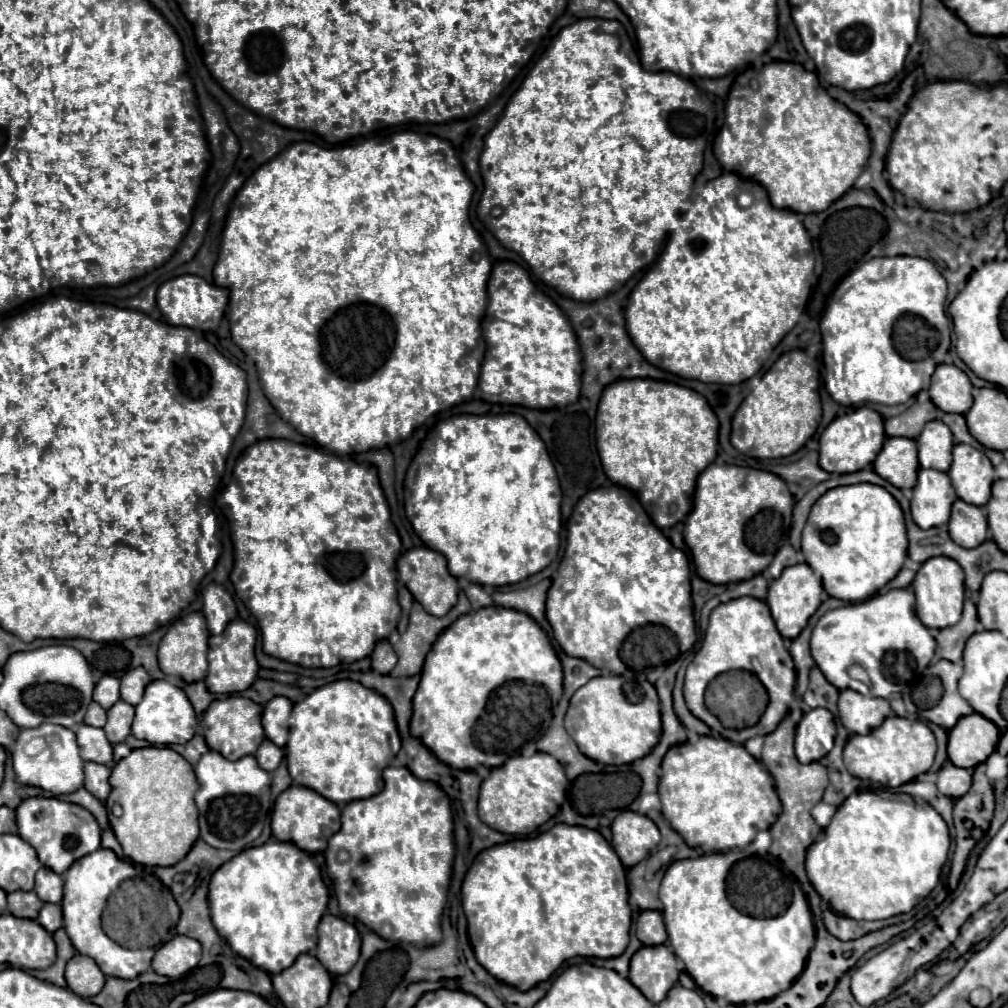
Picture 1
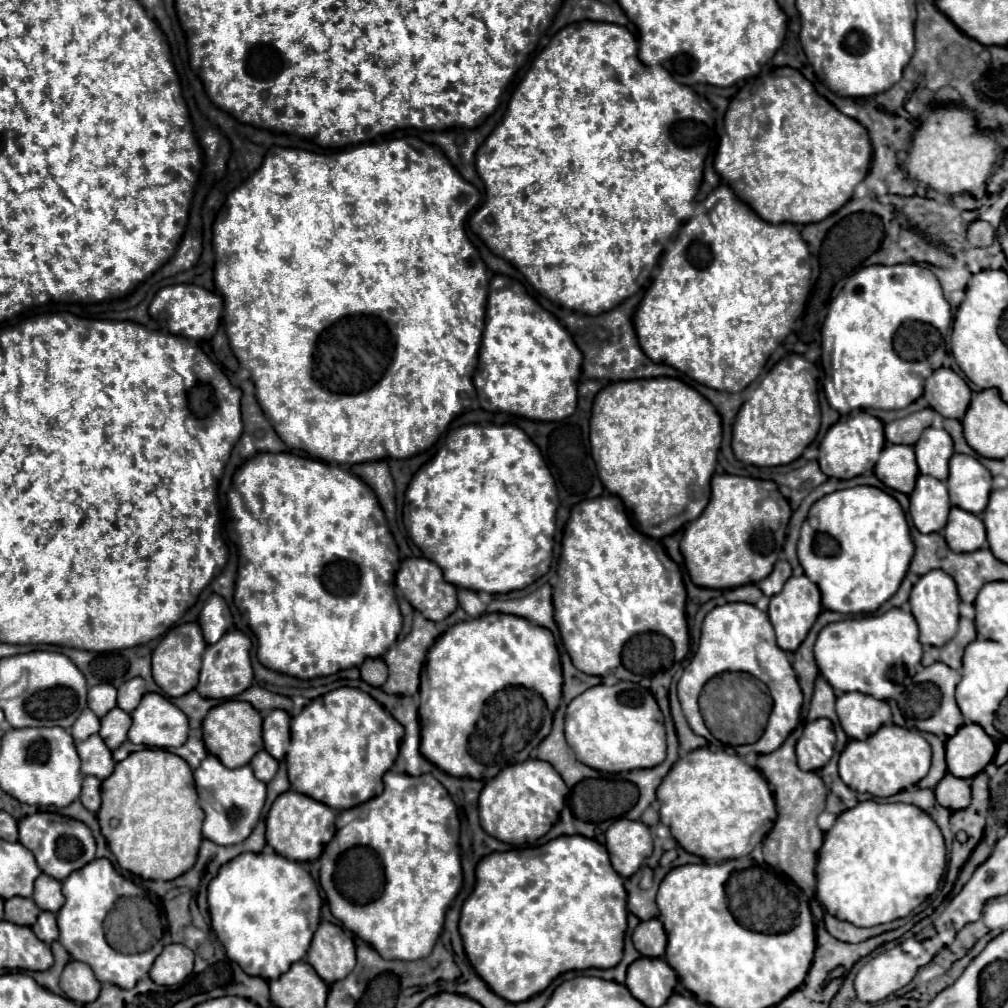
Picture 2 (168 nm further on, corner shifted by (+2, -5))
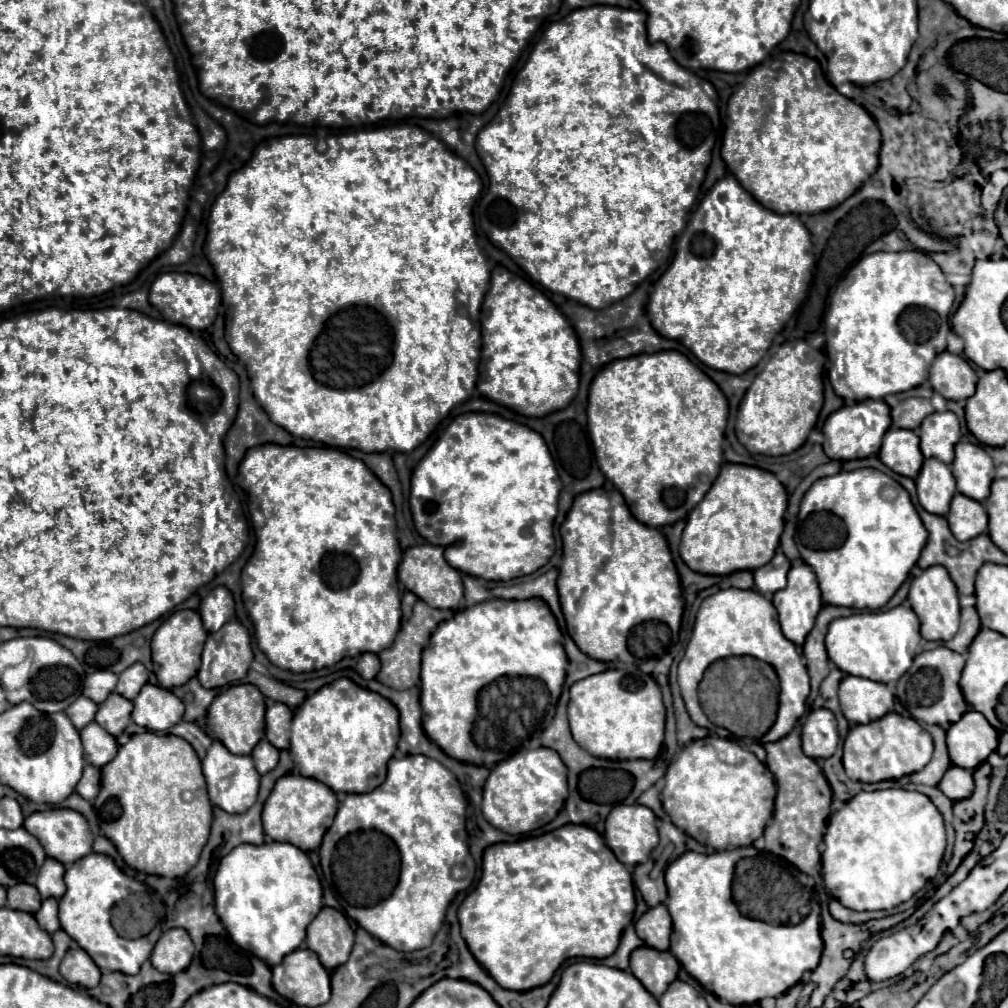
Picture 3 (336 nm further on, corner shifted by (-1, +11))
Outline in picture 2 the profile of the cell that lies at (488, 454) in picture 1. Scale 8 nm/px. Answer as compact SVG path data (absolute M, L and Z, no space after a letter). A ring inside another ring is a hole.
M467 424L467 426L457 428L457 430L451 430L447 434L445 446L437 452L437 456L433 460L429 460L427 464L423 464L415 472L415 476L411 478L411 482L407 486L407 492L405 492L403 522L405 522L405 528L411 536L411 540L421 548L425 558L439 564L439 568L443 570L445 580L449 580L451 584L455 584L459 588L469 588L469 590L475 590L475 592L507 594L511 590L521 590L529 584L533 584L537 574L543 576L549 570L551 556L553 556L553 534L556 530L555 514L557 504L559 504L559 498L557 498L557 490L555 490L555 484L553 484L553 476L549 474L549 468L545 466L545 460L543 460L539 448L531 442L531 438L519 426L511 426L511 424L505 424L505 426Z

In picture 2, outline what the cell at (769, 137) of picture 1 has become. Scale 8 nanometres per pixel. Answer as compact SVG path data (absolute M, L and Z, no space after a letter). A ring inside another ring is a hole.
M782 67L748 81L731 98L724 117L724 134L713 164L719 176L729 182L733 192L745 200L745 204L753 208L755 202L755 212L763 220L771 224L809 224L825 220L853 196L855 186L869 170L869 156L871 142L867 130L857 120L841 114L831 102L818 94L801 72Z

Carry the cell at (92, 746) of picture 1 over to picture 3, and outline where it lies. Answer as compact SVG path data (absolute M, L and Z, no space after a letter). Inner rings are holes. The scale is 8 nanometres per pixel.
M96 722L82 728L80 738L84 748L84 760L88 764L96 764L96 768L102 768L104 764L108 764L118 752L116 740L108 732L104 732L104 728L100 728Z

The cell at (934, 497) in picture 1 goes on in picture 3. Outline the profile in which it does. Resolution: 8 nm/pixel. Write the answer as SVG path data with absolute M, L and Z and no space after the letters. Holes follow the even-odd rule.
M928 458L916 478L916 488L922 508L930 514L944 516L950 508L952 496L956 494L956 480L948 464Z

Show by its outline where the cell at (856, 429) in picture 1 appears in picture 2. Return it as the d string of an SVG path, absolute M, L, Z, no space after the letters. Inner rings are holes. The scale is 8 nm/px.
M859 410L829 428L829 432L825 434L825 438L819 444L819 466L829 478L841 478L841 480L855 478L875 466L883 446L885 446L883 422Z

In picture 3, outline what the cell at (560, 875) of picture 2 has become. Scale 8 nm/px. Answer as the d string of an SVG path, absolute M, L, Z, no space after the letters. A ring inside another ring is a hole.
M566 824L554 832L542 834L538 838L524 838L518 842L502 842L502 844L492 844L490 848L486 848L484 852L484 864L482 864L482 878L474 888L474 894L470 892L466 896L466 900L460 904L458 908L458 920L462 926L462 938L466 940L470 952L474 954L474 958L478 960L478 964L482 968L488 970L488 974L506 990L516 990L516 992L526 992L538 986L548 984L548 980L554 976L554 972L568 960L568 958L608 958L610 954L614 954L614 950L620 944L620 936L624 932L624 928L632 922L636 910L636 900L634 900L634 884L632 884L632 876L626 870L624 864L620 864L620 860L616 860L614 852L604 844L602 836L584 826L584 824Z

